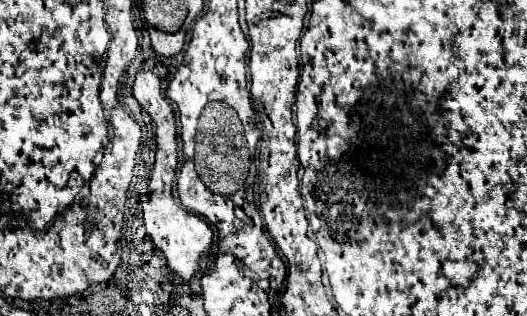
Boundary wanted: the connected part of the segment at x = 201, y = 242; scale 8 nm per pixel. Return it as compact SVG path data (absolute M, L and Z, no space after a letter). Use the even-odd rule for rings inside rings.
M157 195L151 201L145 201L143 219L147 233L153 237L153 243L165 253L173 273L177 273L177 277L181 277L183 281L191 281L199 259L207 255L213 241L213 231L209 229L209 225L201 217L183 211L173 197L171 201L161 201L161 195Z

